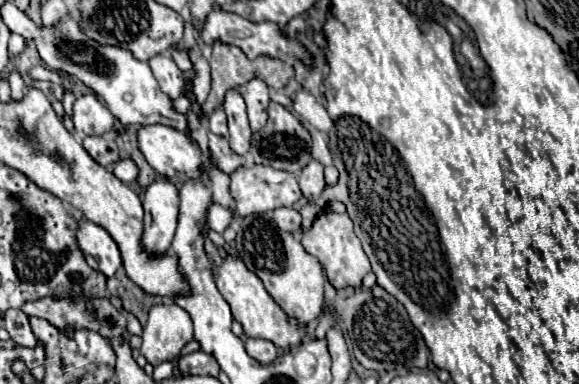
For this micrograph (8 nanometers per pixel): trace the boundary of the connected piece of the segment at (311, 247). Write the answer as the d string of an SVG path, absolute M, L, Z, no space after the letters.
M328 209L326 217L316 217L310 231L302 235L302 245L308 253L318 257L318 261L324 267L326 277L334 289L360 287L362 277L370 271L370 261L362 249L360 239L354 233L354 225L348 215L338 215Z

